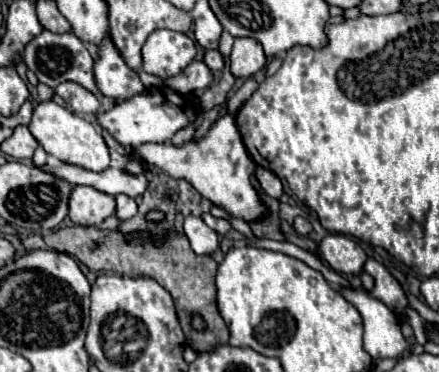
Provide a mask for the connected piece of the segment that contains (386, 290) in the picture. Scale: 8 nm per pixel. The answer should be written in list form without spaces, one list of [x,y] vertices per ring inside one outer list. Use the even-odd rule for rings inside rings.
[[[369,257],[367,259],[364,264],[364,271],[370,273],[376,281],[370,295],[380,299],[382,303],[386,303],[394,313],[402,313],[406,309],[408,301],[406,301],[406,295],[404,295],[400,283],[374,258]]]

